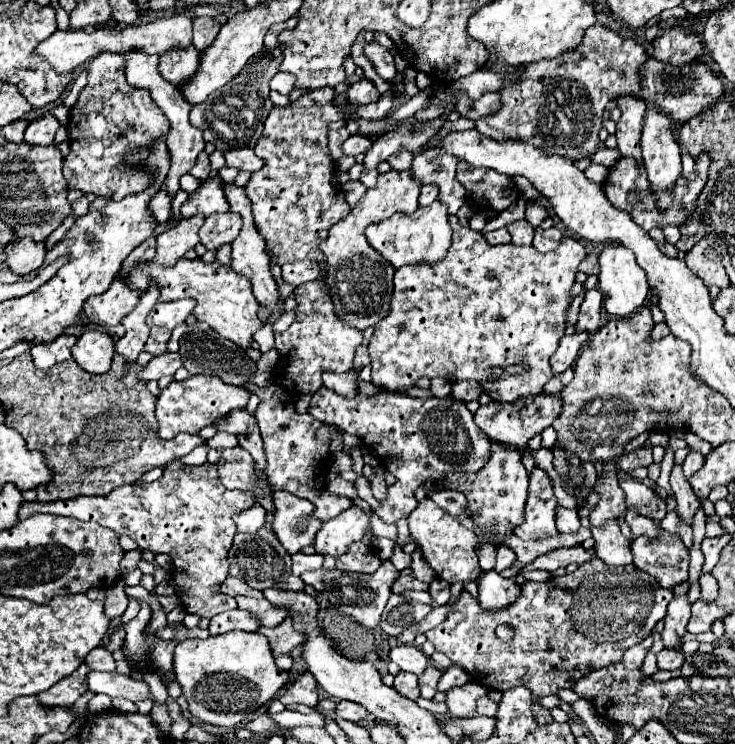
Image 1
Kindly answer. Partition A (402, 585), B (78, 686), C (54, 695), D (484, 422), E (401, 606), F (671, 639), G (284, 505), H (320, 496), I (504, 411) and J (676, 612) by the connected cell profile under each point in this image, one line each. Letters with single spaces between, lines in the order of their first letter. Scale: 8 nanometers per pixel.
A
B C
D I
E
F J
G
H

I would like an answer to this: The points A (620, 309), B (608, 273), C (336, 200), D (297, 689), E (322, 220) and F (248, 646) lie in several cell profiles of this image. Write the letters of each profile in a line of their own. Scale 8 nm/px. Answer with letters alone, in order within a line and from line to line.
A B
C E
D
F

